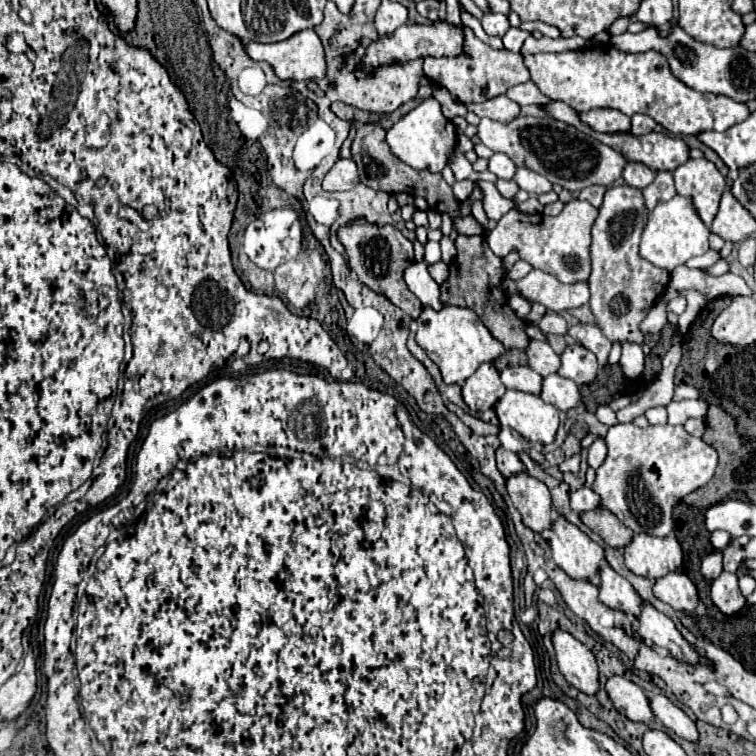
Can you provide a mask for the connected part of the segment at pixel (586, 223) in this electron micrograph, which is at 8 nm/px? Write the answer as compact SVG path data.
M570 200L558 216L544 216L544 214L530 216L530 214L520 212L518 208L512 208L498 220L496 228L486 234L486 242L492 248L492 252L500 258L504 258L510 252L518 252L522 260L532 264L532 268L554 274L564 284L574 284L574 282L586 280L592 270L590 268L590 228L592 228L596 216L598 216L598 210L590 202L582 202L582 200Z

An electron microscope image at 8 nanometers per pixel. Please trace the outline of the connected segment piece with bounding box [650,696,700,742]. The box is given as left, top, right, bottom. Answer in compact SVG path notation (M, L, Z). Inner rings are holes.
M654 696L650 700L650 704L652 704L652 710L654 710L654 716L666 728L670 728L674 734L678 734L680 738L684 738L688 742L698 742L700 740L700 734L698 734L698 728L694 724L694 720L690 720L686 716L686 712L680 710L676 704L672 704L666 696Z

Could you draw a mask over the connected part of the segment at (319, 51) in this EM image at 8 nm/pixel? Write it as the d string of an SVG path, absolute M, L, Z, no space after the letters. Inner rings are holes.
M302 30L290 36L288 40L274 42L274 44L260 44L260 42L246 42L244 44L246 54L256 60L256 62L268 62L276 76L280 80L316 80L322 78L326 72L326 62L324 62L324 48L320 38L316 36L314 30Z

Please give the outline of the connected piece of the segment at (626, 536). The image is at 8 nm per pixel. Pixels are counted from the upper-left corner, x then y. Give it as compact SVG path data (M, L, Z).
M602 506L584 512L580 518L594 534L598 534L612 548L624 548L634 536L634 532L630 532L630 528L620 524L618 518Z

